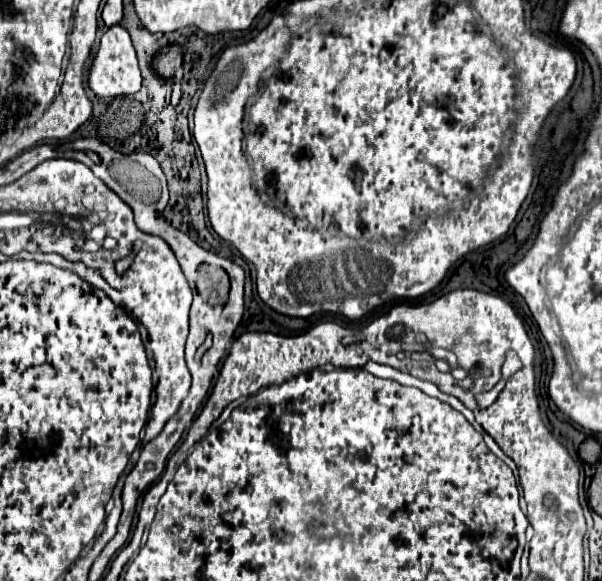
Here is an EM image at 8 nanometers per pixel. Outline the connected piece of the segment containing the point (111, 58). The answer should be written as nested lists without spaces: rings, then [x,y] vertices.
[[[115,25],[105,31],[105,35],[99,41],[91,71],[89,71],[89,87],[99,97],[121,97],[121,95],[133,95],[141,89],[141,71],[137,65],[137,55],[131,43],[131,37],[125,27]]]

